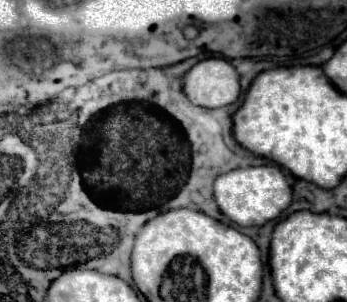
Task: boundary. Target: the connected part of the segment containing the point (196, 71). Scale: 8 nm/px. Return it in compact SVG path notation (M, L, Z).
M203 59L185 77L183 89L193 105L217 109L239 99L239 75L225 59Z

